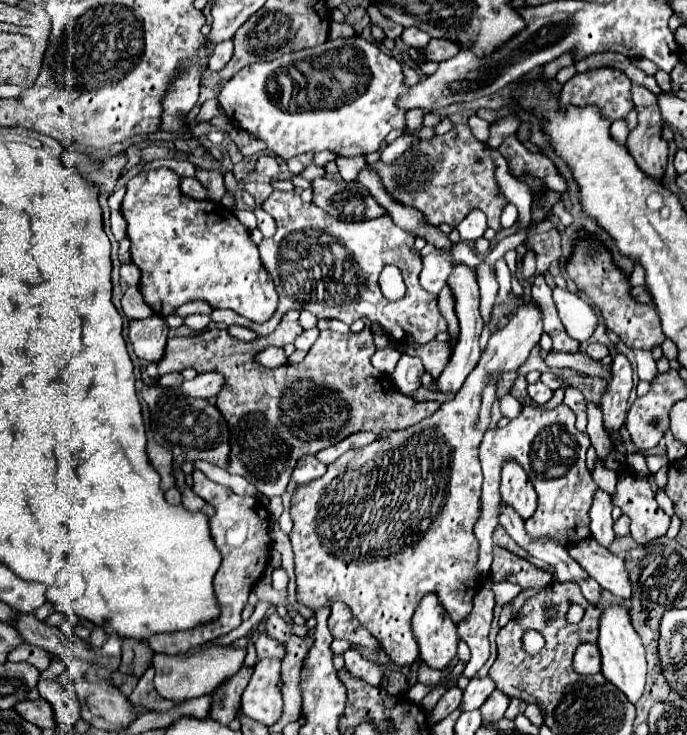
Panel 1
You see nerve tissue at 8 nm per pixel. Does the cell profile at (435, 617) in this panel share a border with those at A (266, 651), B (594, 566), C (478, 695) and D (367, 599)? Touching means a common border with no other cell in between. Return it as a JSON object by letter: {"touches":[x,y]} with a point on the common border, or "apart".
{"A":"apart","B":"apart","C":"apart","D":{"touches":[416,610]}}

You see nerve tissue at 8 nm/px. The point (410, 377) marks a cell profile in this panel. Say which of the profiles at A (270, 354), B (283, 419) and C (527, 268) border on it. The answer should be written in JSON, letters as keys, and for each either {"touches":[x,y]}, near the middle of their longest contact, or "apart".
{"A":"apart","B":{"touches":[398,389]},"C":"apart"}

